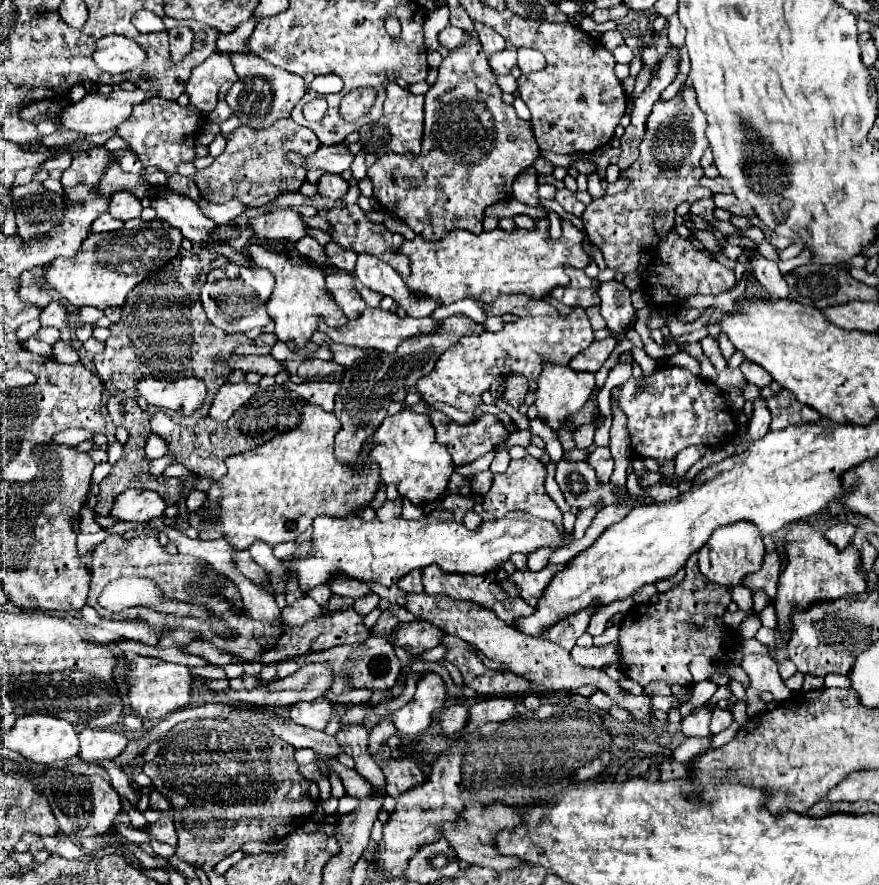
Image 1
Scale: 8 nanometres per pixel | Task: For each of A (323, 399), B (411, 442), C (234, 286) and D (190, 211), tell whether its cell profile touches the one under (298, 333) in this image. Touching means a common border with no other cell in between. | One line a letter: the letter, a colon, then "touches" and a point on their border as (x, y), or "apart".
A: apart
B: apart
C: touches (272, 289)
D: touches (250, 258)

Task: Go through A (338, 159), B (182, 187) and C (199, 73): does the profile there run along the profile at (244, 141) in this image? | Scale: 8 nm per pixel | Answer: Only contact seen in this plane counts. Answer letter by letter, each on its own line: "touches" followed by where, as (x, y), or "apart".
A: touches (300, 155)
B: touches (197, 187)
C: apart

